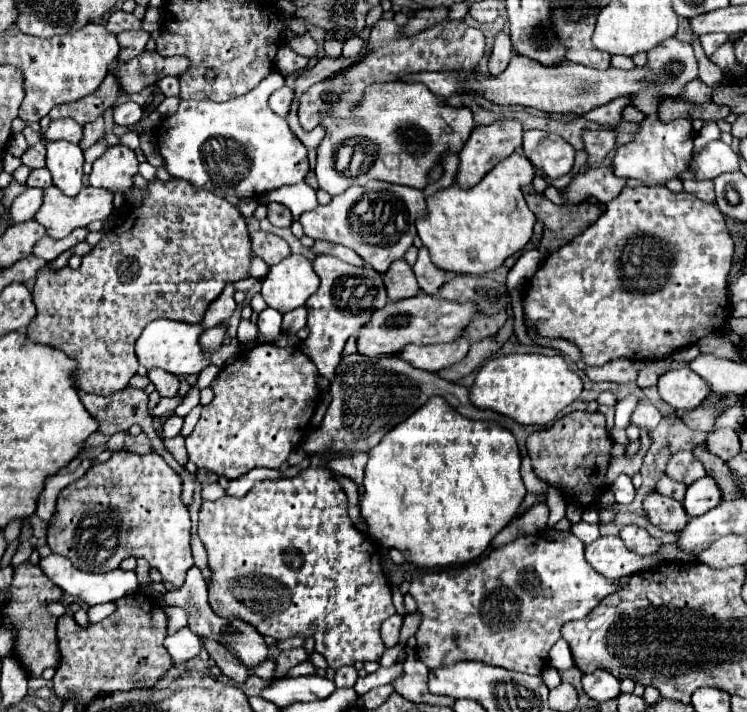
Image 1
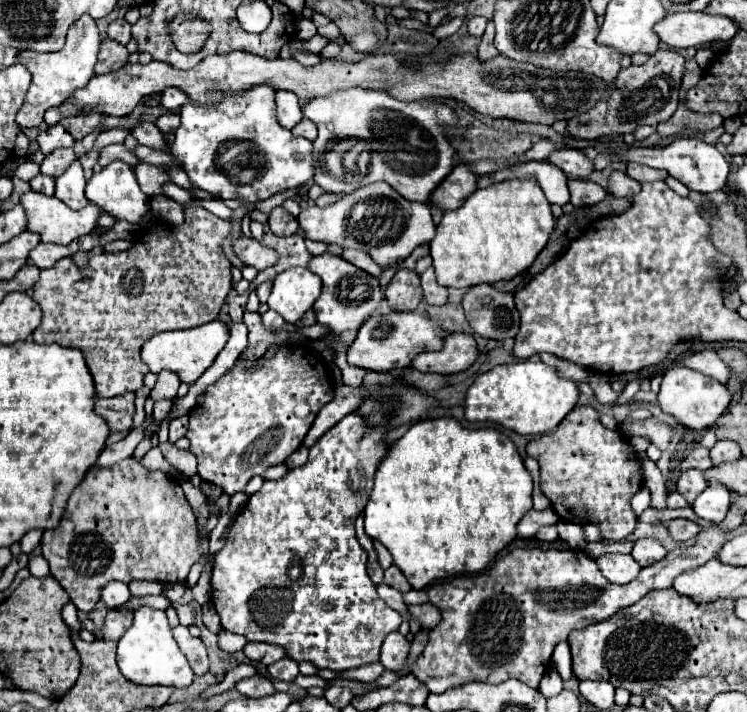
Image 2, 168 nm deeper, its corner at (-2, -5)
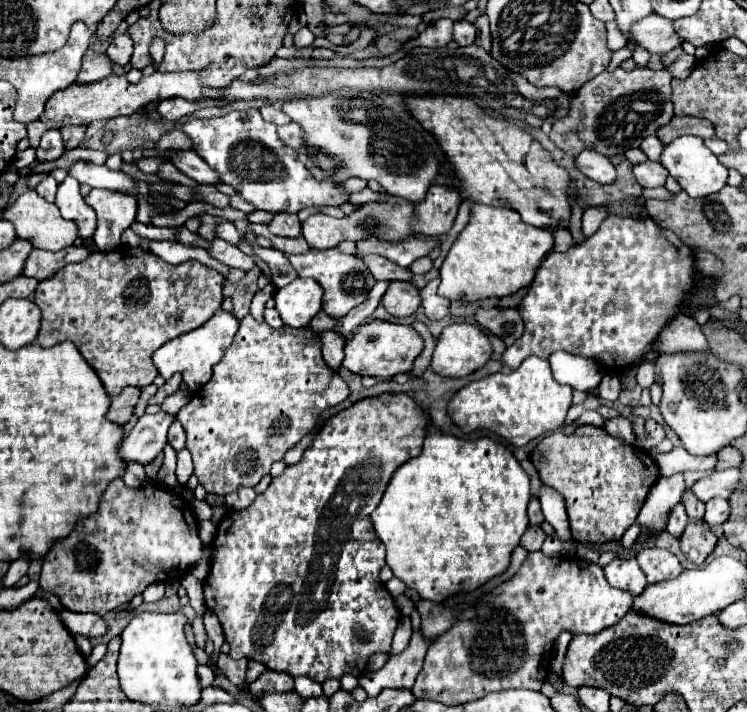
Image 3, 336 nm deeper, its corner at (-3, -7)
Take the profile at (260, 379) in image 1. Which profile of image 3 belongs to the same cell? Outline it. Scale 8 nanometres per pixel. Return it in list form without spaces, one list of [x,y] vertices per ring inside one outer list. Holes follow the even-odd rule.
[[[247,314],[213,378],[175,418],[187,432],[187,450],[193,454],[199,484],[211,494],[227,496],[241,486],[257,486],[271,464],[313,430],[319,414],[347,396],[345,380],[321,356],[319,332],[287,326],[273,330]]]

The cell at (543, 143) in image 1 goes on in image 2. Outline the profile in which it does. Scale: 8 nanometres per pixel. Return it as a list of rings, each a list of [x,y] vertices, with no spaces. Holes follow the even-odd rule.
[[[556,150],[546,160],[558,166],[566,176],[586,178],[592,172],[592,160],[588,160],[588,156],[582,150]]]

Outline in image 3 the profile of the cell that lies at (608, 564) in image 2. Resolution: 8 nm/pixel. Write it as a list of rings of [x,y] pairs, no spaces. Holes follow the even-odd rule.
[[[615,558],[611,564],[605,566],[605,576],[613,588],[627,590],[631,594],[641,594],[647,586],[647,578],[643,578],[643,572],[639,570],[635,558],[629,560]]]

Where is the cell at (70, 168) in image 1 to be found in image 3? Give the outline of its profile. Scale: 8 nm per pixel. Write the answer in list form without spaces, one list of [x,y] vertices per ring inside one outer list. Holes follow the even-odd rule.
[[[67,176],[65,182],[59,184],[55,204],[61,210],[61,216],[65,220],[73,220],[77,224],[79,238],[83,238],[83,240],[93,238],[95,226],[97,226],[97,218],[95,218],[93,208],[87,206],[83,196],[79,194],[79,182],[75,182],[75,178]]]

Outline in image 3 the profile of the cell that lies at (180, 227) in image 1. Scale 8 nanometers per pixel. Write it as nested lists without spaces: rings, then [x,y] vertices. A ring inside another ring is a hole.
[[[119,246],[111,252],[93,252],[85,262],[69,264],[51,278],[39,282],[33,302],[43,314],[37,342],[43,348],[51,348],[63,340],[71,340],[89,366],[93,366],[107,394],[115,396],[125,386],[143,388],[151,384],[159,374],[151,362],[153,352],[167,340],[205,324],[221,308],[223,276],[197,260],[173,266],[141,248]]]

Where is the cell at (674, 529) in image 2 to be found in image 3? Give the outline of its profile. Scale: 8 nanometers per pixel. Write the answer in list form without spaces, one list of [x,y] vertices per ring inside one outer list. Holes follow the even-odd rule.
[[[689,522],[679,542],[687,560],[691,560],[693,564],[703,564],[717,546],[717,540],[717,534],[707,524]]]

